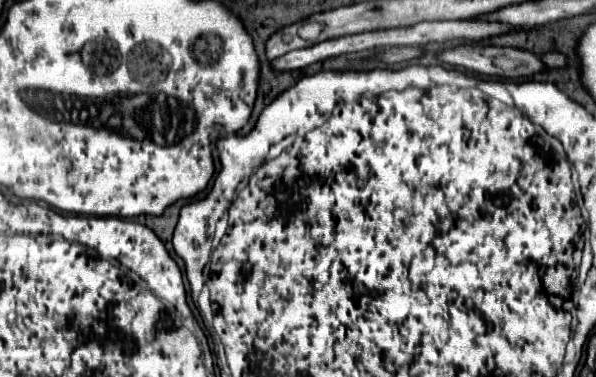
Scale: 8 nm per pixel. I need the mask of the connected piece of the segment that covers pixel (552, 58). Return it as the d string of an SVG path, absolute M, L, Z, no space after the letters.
M550 52L542 60L544 60L544 64L548 68L564 68L564 66L568 66L568 58L564 54L560 54L560 52Z

